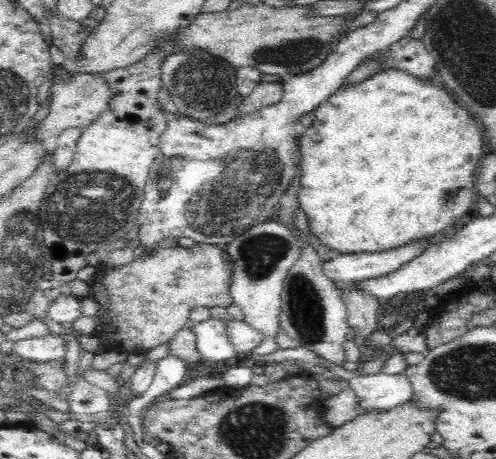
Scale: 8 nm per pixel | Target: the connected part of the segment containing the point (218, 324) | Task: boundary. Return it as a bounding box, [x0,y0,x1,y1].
[192,317,235,362]

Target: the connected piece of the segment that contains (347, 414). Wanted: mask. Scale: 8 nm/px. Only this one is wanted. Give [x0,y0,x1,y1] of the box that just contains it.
[322,388,362,429]

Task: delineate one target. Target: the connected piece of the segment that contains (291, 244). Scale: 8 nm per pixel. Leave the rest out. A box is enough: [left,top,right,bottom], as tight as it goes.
[222,218,299,354]

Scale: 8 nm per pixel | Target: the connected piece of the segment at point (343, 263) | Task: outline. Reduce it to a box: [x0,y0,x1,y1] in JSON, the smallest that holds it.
[321,233,446,285]

